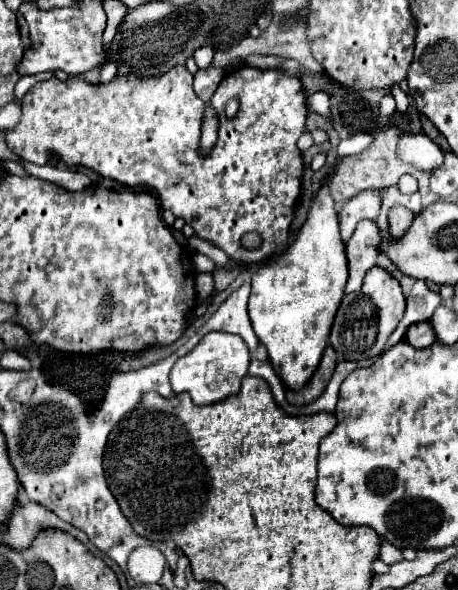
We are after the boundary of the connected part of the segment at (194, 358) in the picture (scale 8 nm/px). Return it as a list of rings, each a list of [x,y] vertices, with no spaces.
[[[207,333],[193,351],[177,359],[171,369],[171,389],[175,393],[187,391],[197,405],[211,405],[227,399],[239,391],[241,379],[249,367],[249,349],[239,335],[231,333]]]

